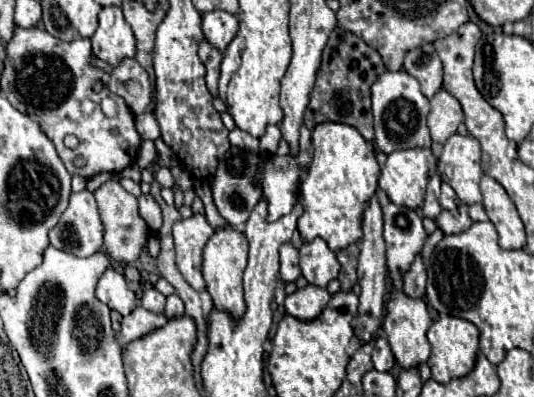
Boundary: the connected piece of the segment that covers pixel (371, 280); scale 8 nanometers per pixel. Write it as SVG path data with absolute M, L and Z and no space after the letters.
M373 194L365 212L363 212L363 242L361 242L361 254L359 254L359 284L361 284L361 304L359 304L359 316L353 320L355 334L359 342L369 342L373 334L381 326L381 314L383 314L383 302L387 292L387 268L385 268L385 240L383 240L383 212L379 204L379 196Z

